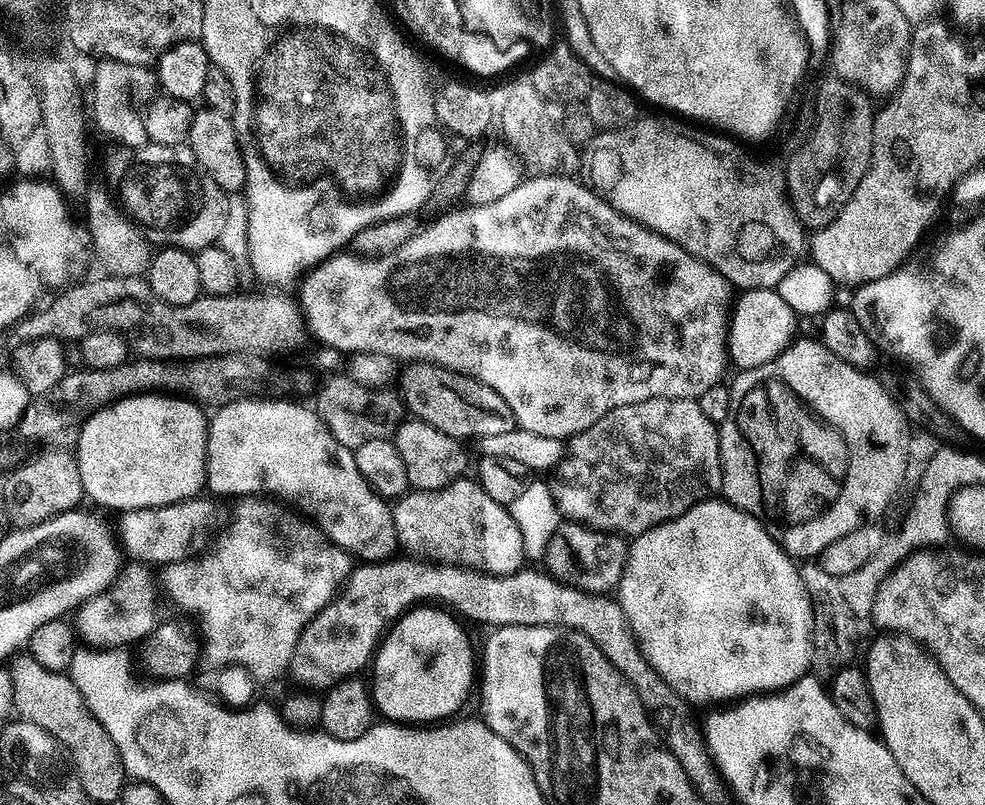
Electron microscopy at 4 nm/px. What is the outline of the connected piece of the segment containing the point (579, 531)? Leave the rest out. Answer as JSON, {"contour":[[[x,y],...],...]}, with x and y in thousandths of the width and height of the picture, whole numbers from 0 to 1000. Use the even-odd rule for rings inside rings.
{"contour":[[[571,648],[554,678],[550,701],[556,714],[571,725],[578,725],[592,735],[617,738],[628,727],[637,692],[635,667],[619,661],[604,661],[592,651]]]}

